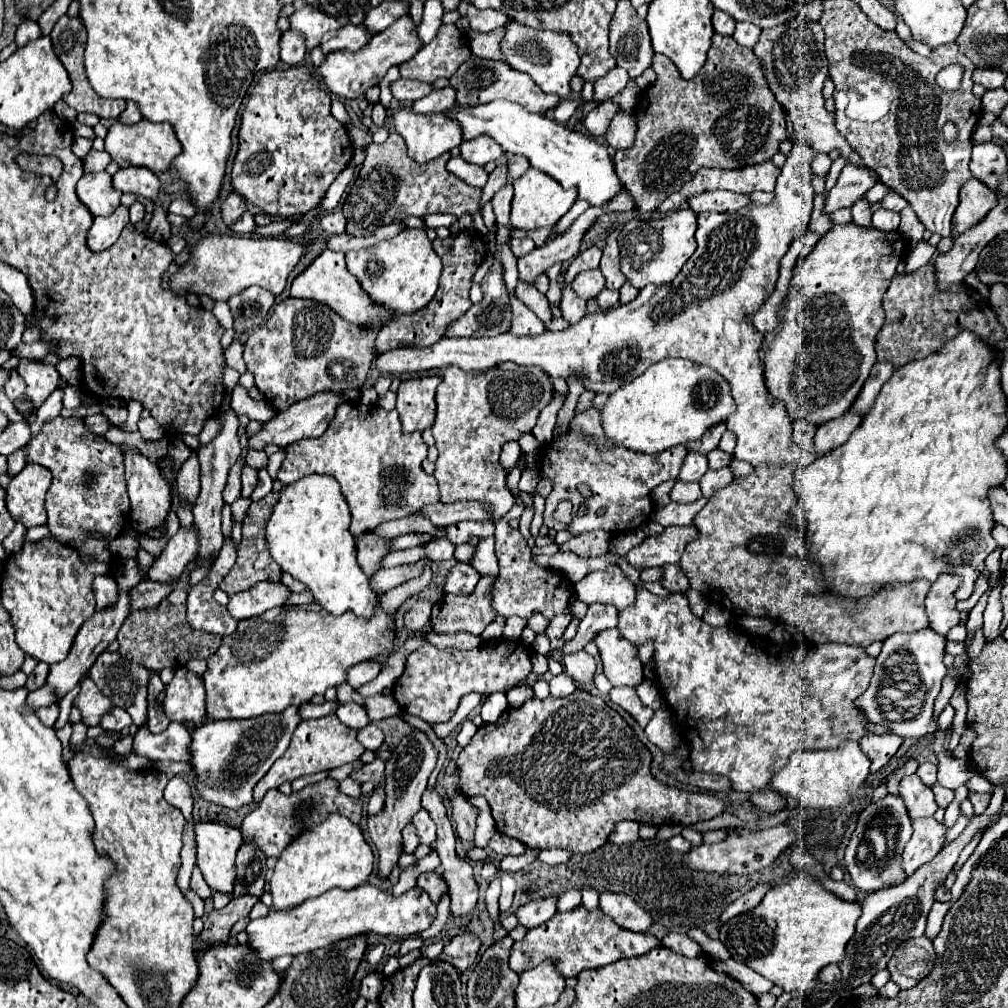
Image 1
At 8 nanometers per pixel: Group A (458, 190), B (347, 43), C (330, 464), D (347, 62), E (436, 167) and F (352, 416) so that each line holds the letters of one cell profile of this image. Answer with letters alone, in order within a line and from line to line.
A E
B
C F
D

